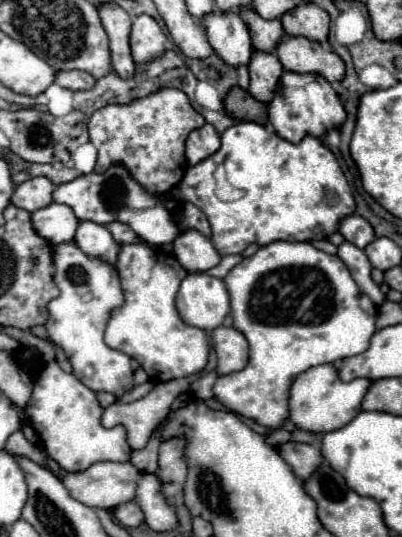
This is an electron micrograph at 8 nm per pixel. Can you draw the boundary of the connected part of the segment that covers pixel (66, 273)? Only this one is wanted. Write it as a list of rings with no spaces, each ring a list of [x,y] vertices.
[[[74,242],[54,244],[54,282],[60,288],[60,296],[48,302],[46,330],[48,338],[60,346],[74,368],[74,376],[82,380],[94,392],[112,392],[120,396],[132,388],[130,356],[112,350],[104,342],[104,328],[110,312],[122,306],[122,290],[114,266],[100,258],[86,256]]]

